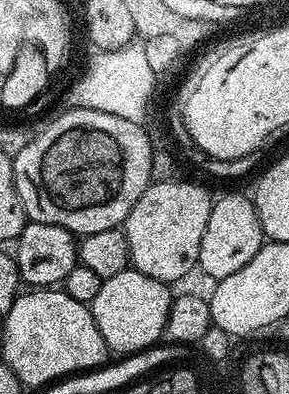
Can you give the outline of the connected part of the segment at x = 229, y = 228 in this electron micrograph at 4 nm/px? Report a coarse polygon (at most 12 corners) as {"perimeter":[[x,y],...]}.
{"perimeter":[[215,197],[197,269],[240,272],[264,241],[253,201]]}

